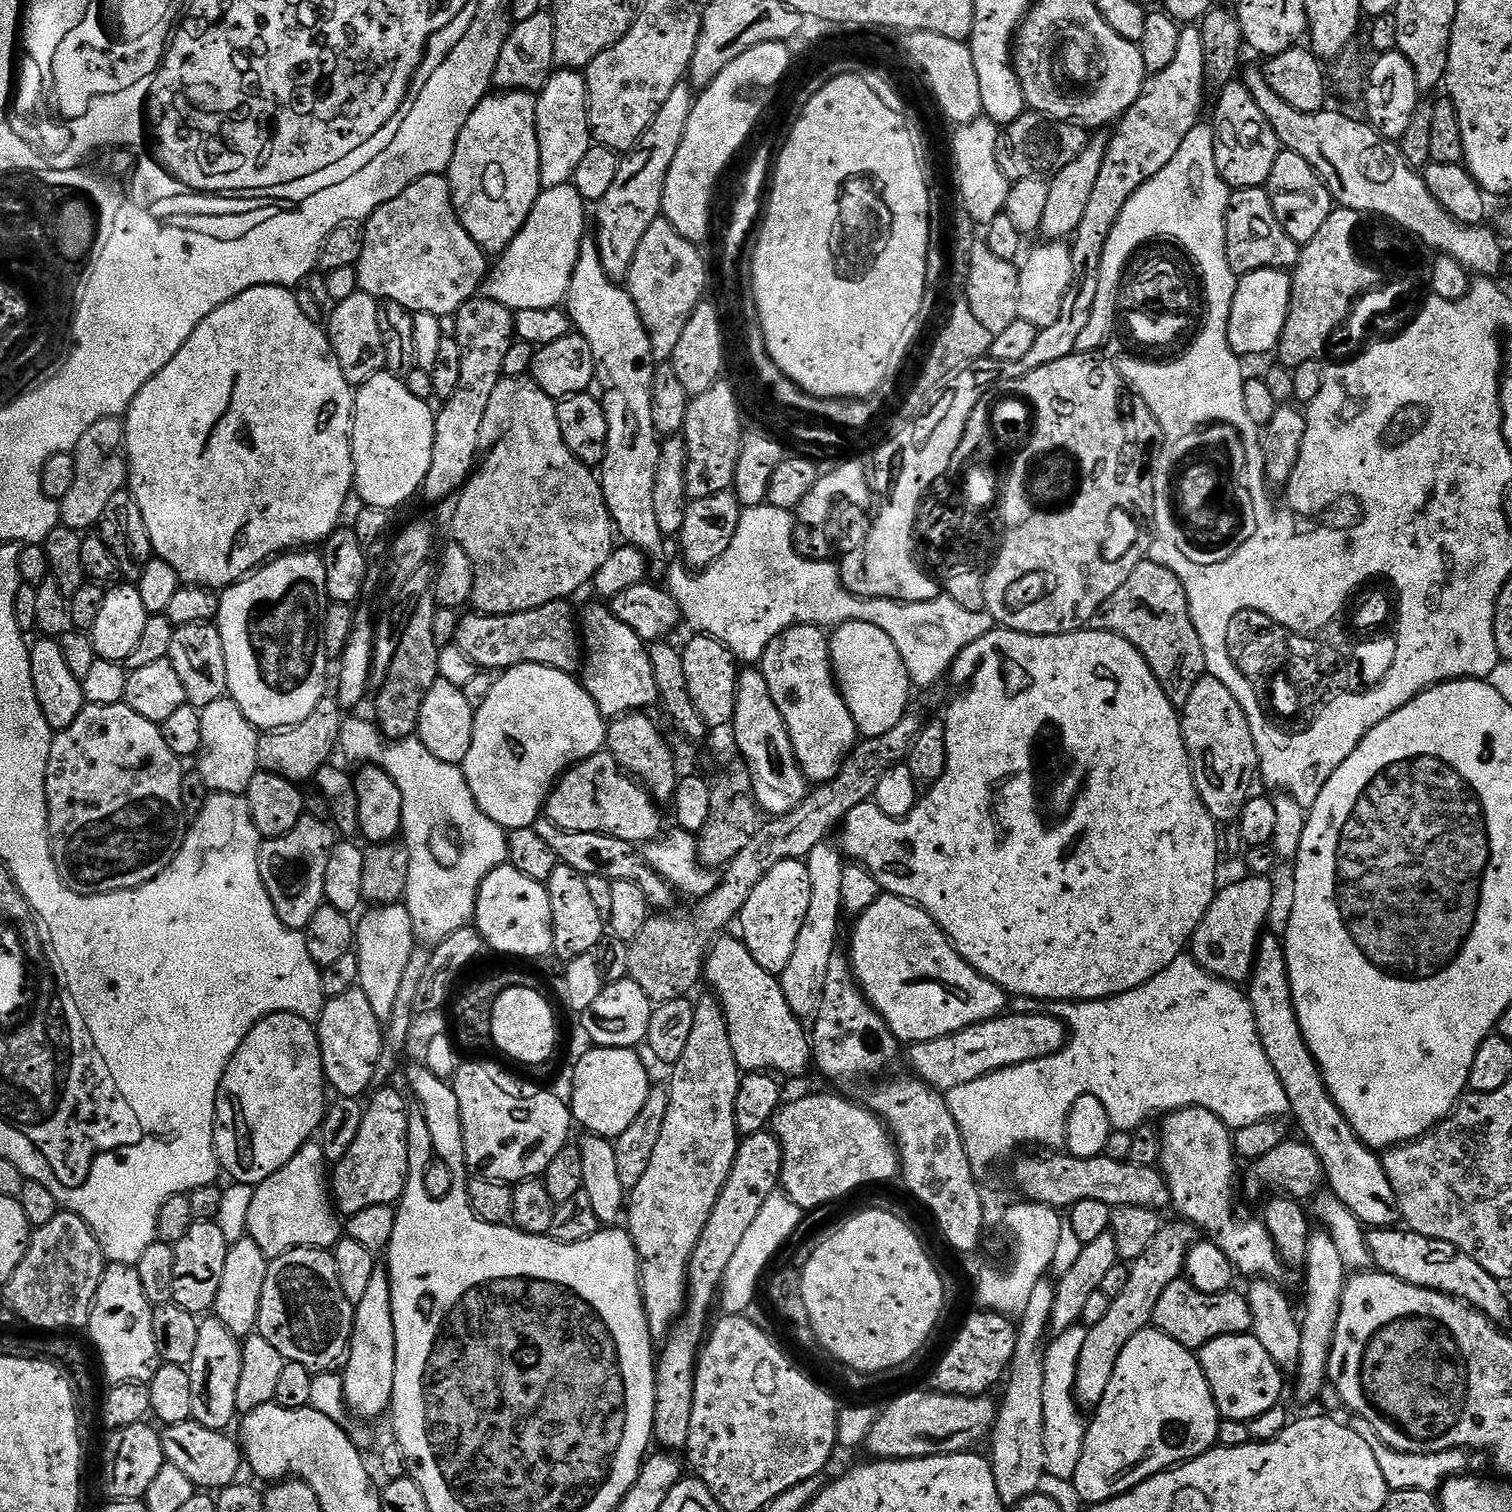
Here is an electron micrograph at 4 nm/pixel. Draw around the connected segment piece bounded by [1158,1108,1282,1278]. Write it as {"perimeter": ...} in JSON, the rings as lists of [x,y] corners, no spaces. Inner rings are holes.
{"perimeter":[[[1179,1108],[1177,1112],[1167,1113],[1163,1117],[1164,1125],[1159,1125],[1158,1131],[1160,1134],[1160,1162],[1159,1167],[1162,1169],[1164,1173],[1164,1180],[1168,1183],[1168,1189],[1170,1190],[1170,1194],[1172,1195],[1171,1207],[1173,1209],[1177,1208],[1178,1211],[1181,1212],[1183,1219],[1187,1221],[1187,1223],[1195,1226],[1197,1229],[1203,1230],[1205,1228],[1207,1235],[1210,1237],[1212,1243],[1217,1244],[1222,1251],[1224,1251],[1229,1258],[1232,1260],[1235,1271],[1237,1273],[1240,1272],[1244,1276],[1248,1276],[1247,1278],[1272,1278],[1275,1277],[1275,1272],[1282,1268],[1282,1261],[1280,1259],[1280,1255],[1276,1252],[1276,1247],[1274,1246],[1274,1238],[1270,1238],[1270,1234],[1266,1230],[1266,1226],[1264,1225],[1263,1219],[1256,1218],[1256,1220],[1247,1220],[1244,1216],[1236,1216],[1236,1192],[1232,1187],[1237,1187],[1238,1184],[1238,1172],[1236,1176],[1236,1164],[1238,1165],[1238,1157],[1236,1155],[1236,1150],[1232,1146],[1232,1138],[1233,1133],[1230,1131],[1228,1125],[1223,1124],[1220,1119],[1214,1114],[1210,1114],[1210,1110],[1206,1110],[1205,1108]]]}

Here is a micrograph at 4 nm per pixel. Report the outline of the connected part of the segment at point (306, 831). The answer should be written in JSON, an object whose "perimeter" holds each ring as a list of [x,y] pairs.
{"perimeter":[[[304,815],[285,836],[265,839],[260,845],[260,873],[262,882],[274,902],[274,910],[286,927],[307,929],[310,918],[325,903],[326,866],[332,847],[338,842],[333,829],[325,821]]]}

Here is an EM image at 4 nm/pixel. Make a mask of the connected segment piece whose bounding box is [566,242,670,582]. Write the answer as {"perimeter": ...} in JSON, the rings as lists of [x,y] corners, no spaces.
{"perimeter":[[[595,243],[580,245],[580,257],[568,287],[566,311],[575,331],[590,342],[598,365],[598,384],[604,387],[602,403],[608,437],[604,461],[598,465],[604,501],[619,539],[621,536],[625,545],[637,548],[648,558],[648,576],[653,581],[663,581],[668,575],[670,561],[664,557],[666,538],[662,530],[658,530],[658,517],[654,514],[654,477],[658,475],[662,443],[654,426],[652,405],[652,379],[658,361],[652,355],[652,343],[632,295],[627,287],[608,277]]]}

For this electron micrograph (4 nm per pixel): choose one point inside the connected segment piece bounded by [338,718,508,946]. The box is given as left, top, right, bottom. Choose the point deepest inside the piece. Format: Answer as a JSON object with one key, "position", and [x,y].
{"position":[453,845]}

